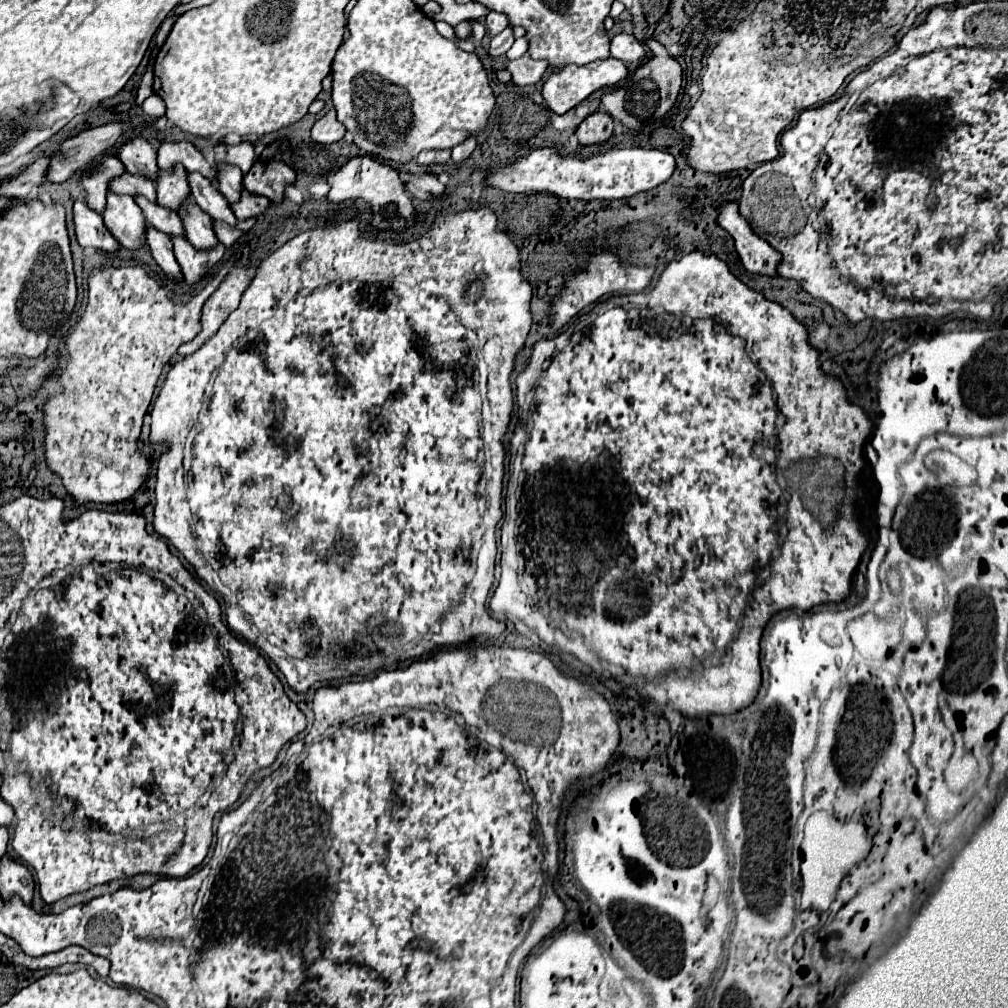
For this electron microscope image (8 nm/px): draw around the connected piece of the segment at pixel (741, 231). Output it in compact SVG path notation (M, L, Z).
M723 201L719 205L717 223L733 237L737 255L747 271L761 275L777 275L777 263L781 255L765 239L753 233L749 223L739 215L737 203Z

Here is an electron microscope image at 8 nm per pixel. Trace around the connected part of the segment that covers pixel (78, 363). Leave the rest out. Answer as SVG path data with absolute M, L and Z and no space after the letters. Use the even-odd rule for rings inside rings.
M233 259L223 263L209 283L187 303L173 303L165 288L149 277L143 267L105 265L91 271L87 306L81 321L65 335L69 359L57 373L63 393L49 395L43 405L45 463L49 471L63 479L73 507L91 501L121 503L143 485L151 461L137 449L137 439L157 379L177 347L201 331L199 317L203 303L231 267Z

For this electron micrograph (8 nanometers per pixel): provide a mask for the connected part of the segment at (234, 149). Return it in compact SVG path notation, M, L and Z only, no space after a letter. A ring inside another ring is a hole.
M241 141L237 145L219 143L215 145L215 161L217 163L231 163L237 165L243 173L247 173L255 161L253 145L249 141Z

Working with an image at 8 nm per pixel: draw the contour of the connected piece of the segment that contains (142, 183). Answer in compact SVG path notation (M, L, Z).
M123 173L123 177L117 177L111 181L111 189L115 193L123 195L145 195L149 201L155 201L155 183L151 179L133 175L133 173Z

